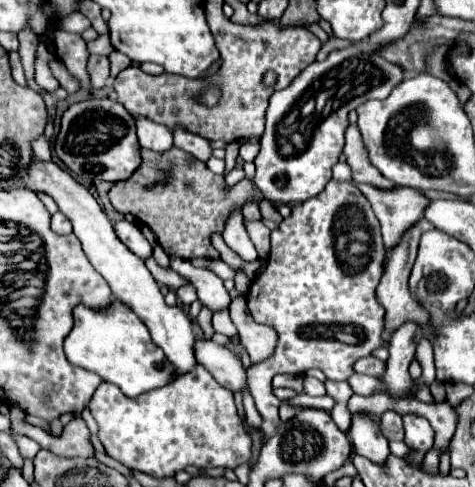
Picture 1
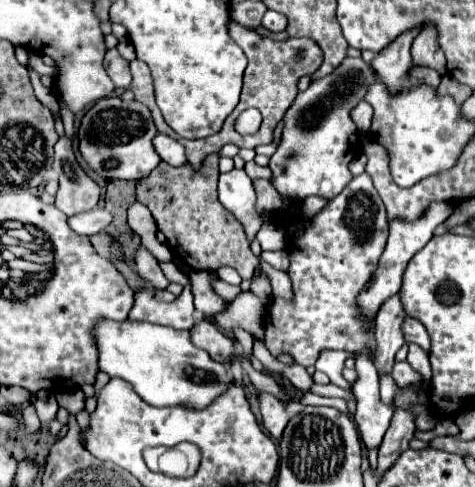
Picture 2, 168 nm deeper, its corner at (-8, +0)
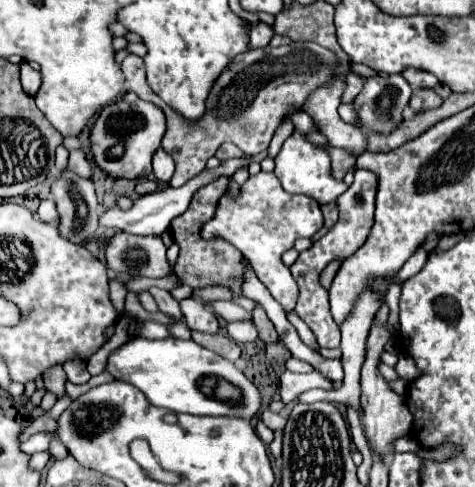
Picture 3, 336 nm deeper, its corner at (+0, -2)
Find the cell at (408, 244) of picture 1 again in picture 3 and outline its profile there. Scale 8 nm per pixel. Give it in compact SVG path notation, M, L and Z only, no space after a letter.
M384 303L374 319L374 325L370 329L370 337L368 337L368 351L366 351L366 361L362 367L362 377L360 377L360 385L362 385L362 395L360 395L360 407L362 407L362 425L364 425L364 435L370 441L374 453L382 459L382 461L390 461L390 457L394 455L394 441L398 437L404 437L410 433L412 429L412 413L408 411L404 399L400 395L396 395L388 383L384 381L384 377L378 371L378 363L380 363L380 353L384 351L384 345L390 341L390 333L386 329L386 319L388 319L388 305Z

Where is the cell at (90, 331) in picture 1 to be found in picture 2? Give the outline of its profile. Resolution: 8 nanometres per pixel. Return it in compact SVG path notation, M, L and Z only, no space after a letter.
M102 317L96 321L92 337L96 337L100 371L128 381L132 389L154 407L188 405L204 409L234 381L224 365L212 361L208 353L192 345L190 331L176 331L146 321L112 321Z

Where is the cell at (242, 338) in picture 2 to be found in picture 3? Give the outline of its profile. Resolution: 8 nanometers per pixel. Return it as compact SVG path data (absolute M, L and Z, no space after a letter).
M266 409L262 413L262 421L272 431L281 430L283 431L287 420L278 415L277 413Z

